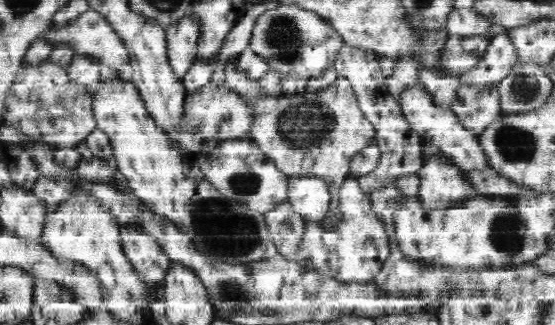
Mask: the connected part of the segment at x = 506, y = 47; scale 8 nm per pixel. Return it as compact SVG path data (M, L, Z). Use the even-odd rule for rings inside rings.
M503 30L491 39L488 52L472 70L465 71L460 79L470 84L496 83L509 76L520 62L514 39Z

